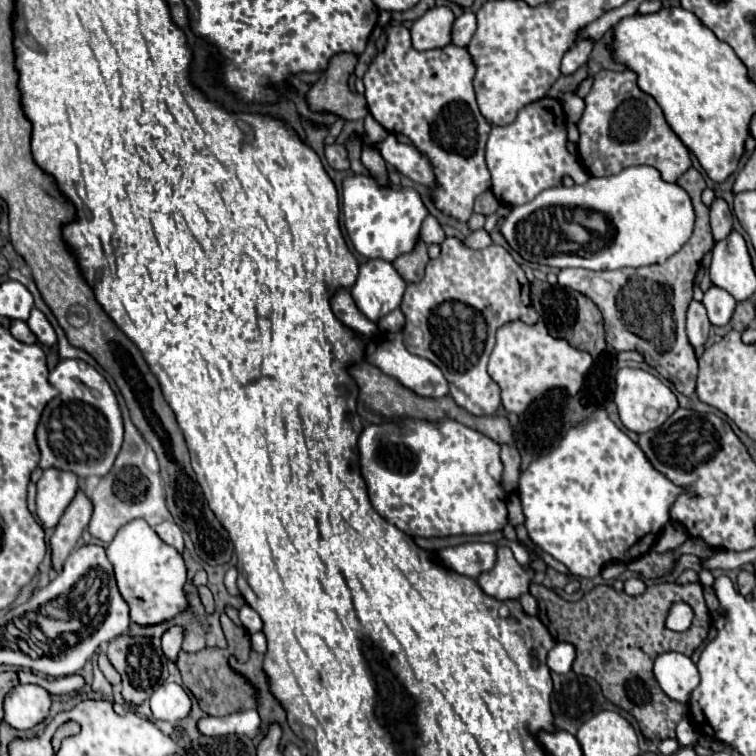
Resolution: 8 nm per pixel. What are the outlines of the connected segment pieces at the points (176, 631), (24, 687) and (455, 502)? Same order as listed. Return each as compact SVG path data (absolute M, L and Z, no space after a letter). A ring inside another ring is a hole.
M172 627L162 639L162 651L164 651L168 661L172 661L172 663L178 661L180 643L182 643L182 629L180 627Z
M20 683L4 699L4 721L16 729L30 729L50 711L50 693L36 683Z
M408 419L400 427L368 425L358 439L358 449L362 457L362 475L374 509L410 537L482 535L500 531L508 523L500 445L480 431L450 419L442 419L438 423Z

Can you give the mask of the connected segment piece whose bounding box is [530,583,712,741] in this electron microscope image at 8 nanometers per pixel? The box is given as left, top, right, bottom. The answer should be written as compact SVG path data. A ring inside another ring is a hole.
M532 583L530 593L538 601L538 619L548 627L554 641L566 641L576 647L576 659L572 665L574 673L594 677L602 685L602 693L608 701L636 717L646 739L654 741L676 737L674 729L678 721L686 717L688 707L666 697L654 679L652 667L658 655L668 651L692 655L694 649L706 639L712 617L704 603L700 583L658 583L650 585L644 595L638 597L616 591L610 585L596 585L576 603L562 599L558 593L544 585ZM676 601L684 601L694 609L694 621L684 633L672 633L664 627L668 607ZM604 653L610 655L610 663L602 663Z

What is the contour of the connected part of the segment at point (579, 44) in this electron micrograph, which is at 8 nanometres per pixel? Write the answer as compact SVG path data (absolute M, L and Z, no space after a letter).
M580 37L580 39L568 49L568 53L562 57L562 65L560 65L562 75L570 75L570 73L574 73L580 65L584 65L586 59L588 59L588 55L590 55L590 51L592 51L592 47L594 47L594 41L592 41L590 37Z

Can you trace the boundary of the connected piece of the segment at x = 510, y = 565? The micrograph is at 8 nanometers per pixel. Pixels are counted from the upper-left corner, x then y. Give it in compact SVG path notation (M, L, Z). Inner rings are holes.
M500 547L494 569L482 573L478 577L478 583L486 595L506 601L506 599L518 599L522 593L526 593L530 577L516 563L512 551L508 547Z

